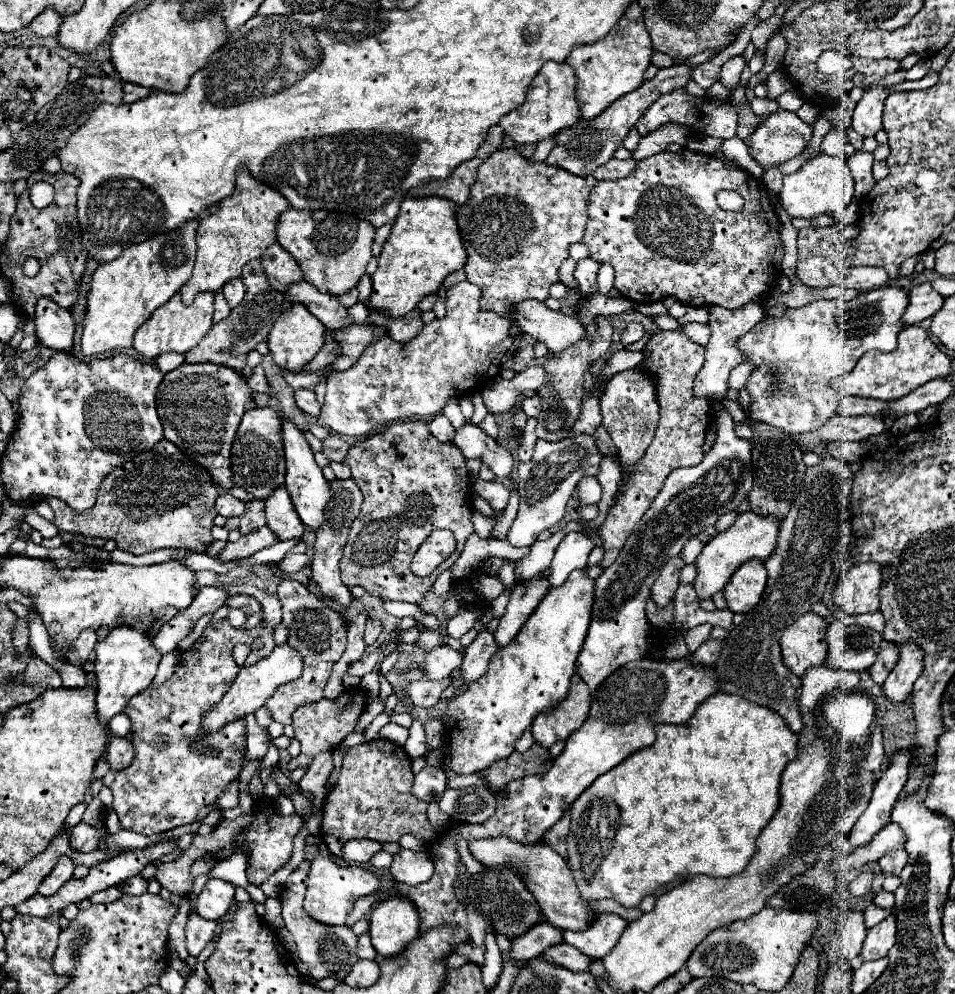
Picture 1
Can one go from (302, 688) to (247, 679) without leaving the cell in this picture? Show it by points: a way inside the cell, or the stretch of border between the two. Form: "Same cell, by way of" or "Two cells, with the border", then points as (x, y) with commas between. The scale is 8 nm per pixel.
Two cells, with the border (265, 707), (266, 700), (276, 691), (278, 686), (293, 682), (301, 676), (303, 670), (302, 657), (298, 654), (297, 650), (294, 650), (287, 643)

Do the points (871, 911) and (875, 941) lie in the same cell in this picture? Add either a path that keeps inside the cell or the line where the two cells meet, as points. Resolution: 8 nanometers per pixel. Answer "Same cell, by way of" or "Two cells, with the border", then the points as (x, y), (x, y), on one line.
Two cells, with the border (867, 931), (870, 930), (870, 928), (876, 926), (876, 924), (882, 922), (884, 918), (887, 918), (891, 913), (893, 913)

